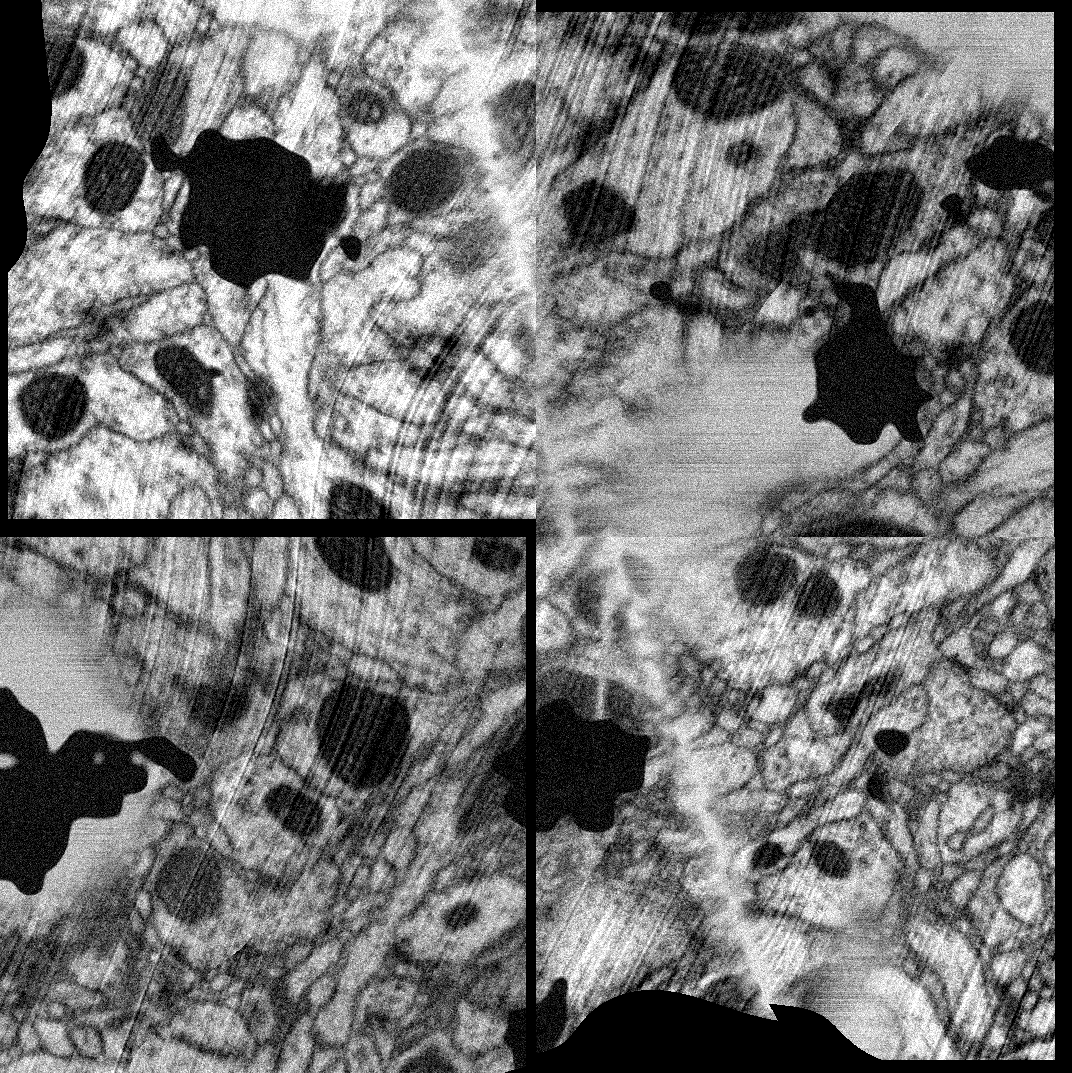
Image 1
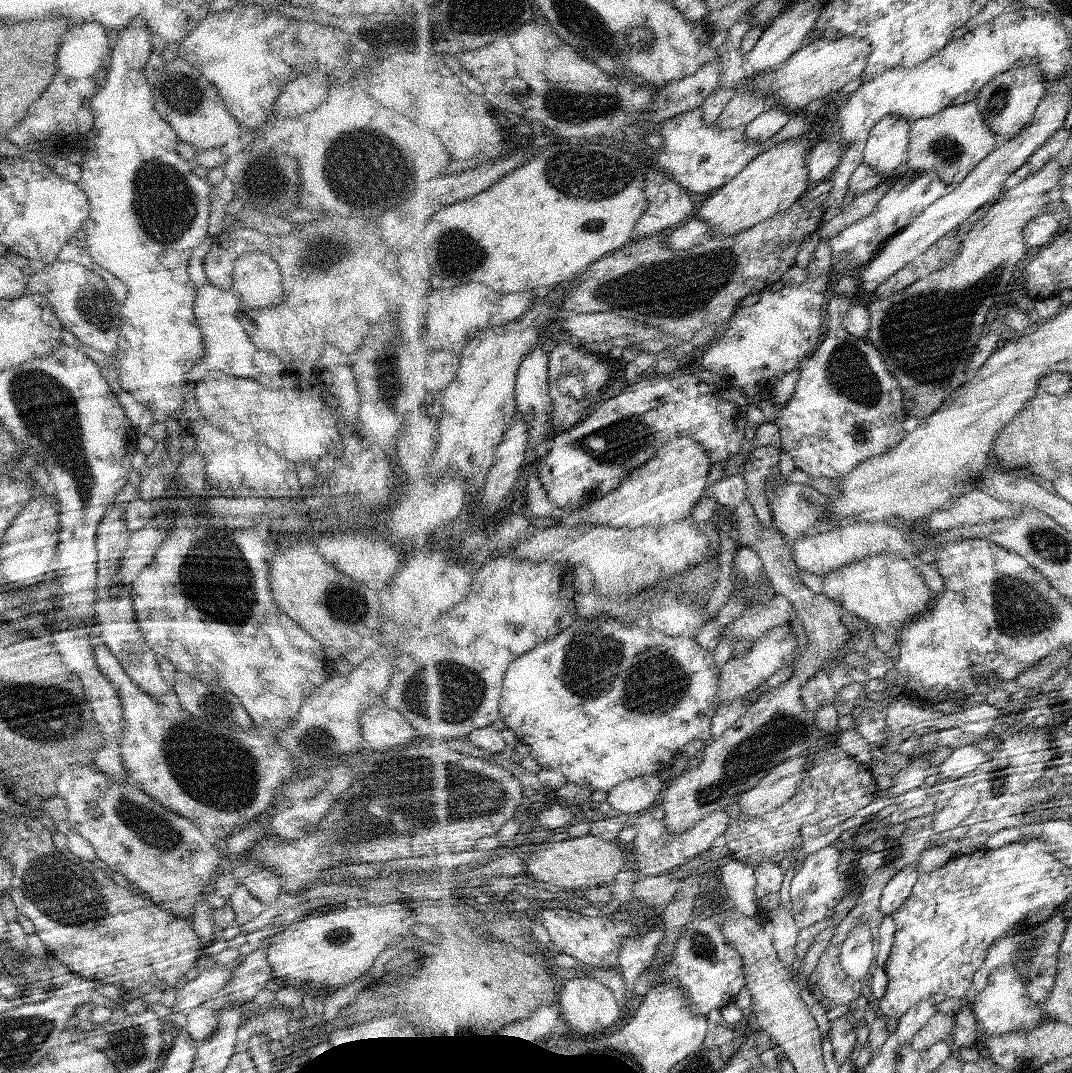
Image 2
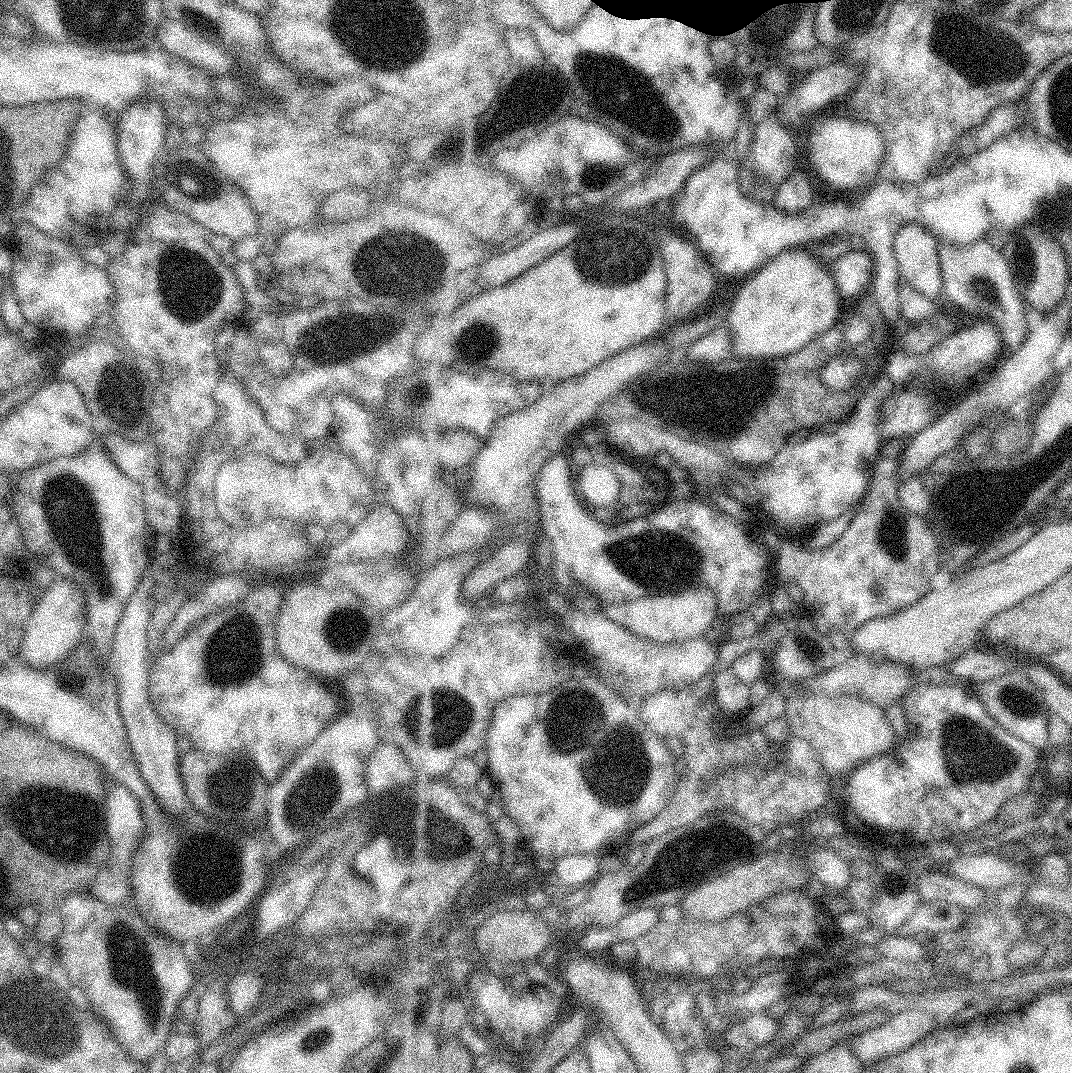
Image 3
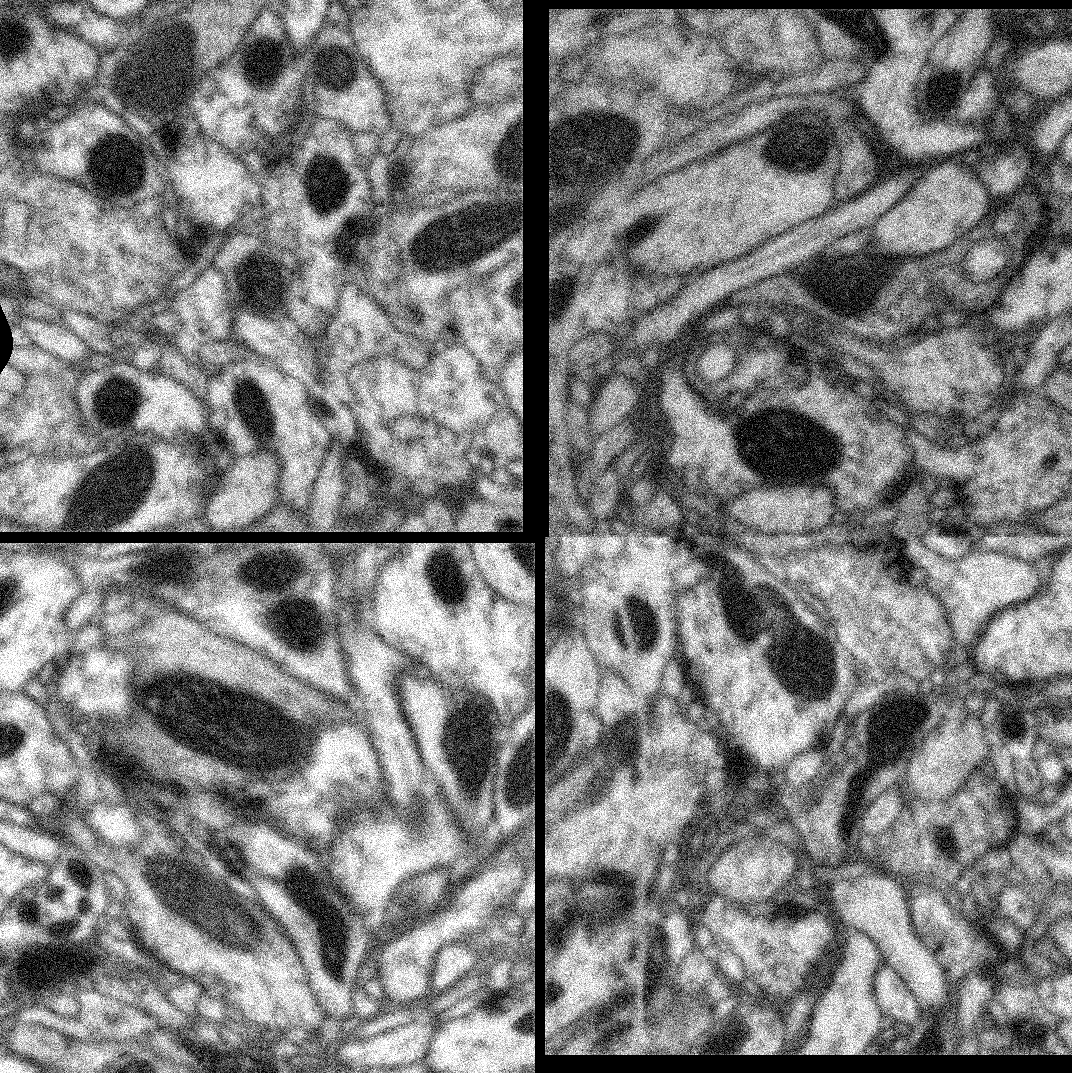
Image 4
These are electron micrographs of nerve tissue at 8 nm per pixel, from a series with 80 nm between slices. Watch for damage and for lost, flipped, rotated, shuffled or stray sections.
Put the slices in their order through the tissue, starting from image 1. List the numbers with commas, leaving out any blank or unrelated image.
1, 2, 3, 4

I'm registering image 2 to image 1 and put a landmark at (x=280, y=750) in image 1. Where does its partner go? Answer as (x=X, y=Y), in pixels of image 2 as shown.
(x=118, y=762)

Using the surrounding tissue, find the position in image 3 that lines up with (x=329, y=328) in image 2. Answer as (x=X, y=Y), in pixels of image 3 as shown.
(x=346, y=401)

